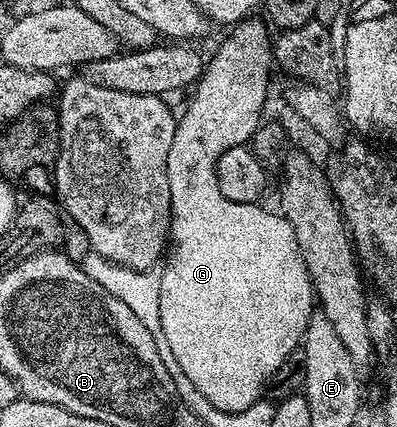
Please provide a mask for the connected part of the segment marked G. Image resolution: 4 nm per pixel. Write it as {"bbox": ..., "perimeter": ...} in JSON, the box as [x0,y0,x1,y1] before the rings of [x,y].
{"bbox":[160,17,316,411],"perimeter":[[[247,17],[240,23],[229,28],[230,36],[218,47],[214,56],[209,56],[202,75],[193,88],[190,100],[186,103],[182,115],[177,116],[172,137],[172,149],[168,149],[168,193],[170,194],[170,237],[168,240],[168,254],[164,259],[164,266],[160,271],[160,329],[164,329],[164,341],[168,341],[168,349],[172,349],[172,357],[180,364],[180,369],[216,405],[216,409],[224,411],[243,411],[248,409],[259,399],[263,398],[266,382],[284,365],[293,351],[299,350],[303,335],[308,329],[308,321],[316,313],[316,296],[314,287],[310,284],[310,274],[304,265],[304,257],[300,253],[300,245],[296,245],[296,233],[286,216],[277,210],[265,211],[258,203],[241,203],[228,201],[224,193],[220,193],[220,185],[216,181],[216,165],[220,157],[228,149],[249,144],[253,140],[254,132],[260,126],[263,118],[262,106],[266,103],[266,94],[270,91],[270,67],[275,66],[272,50],[272,35],[266,32],[267,24],[261,18]]]}

